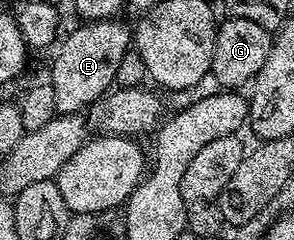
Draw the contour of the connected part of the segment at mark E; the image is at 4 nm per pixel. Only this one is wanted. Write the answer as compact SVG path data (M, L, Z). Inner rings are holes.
M119 17L88 20L80 24L84 26L70 31L69 34L67 31L59 39L55 47L56 55L52 58L50 75L57 115L87 111L87 106L88 109L95 107L113 89L118 76L118 64L122 64L122 56L130 52L134 42L133 27L120 21Z

